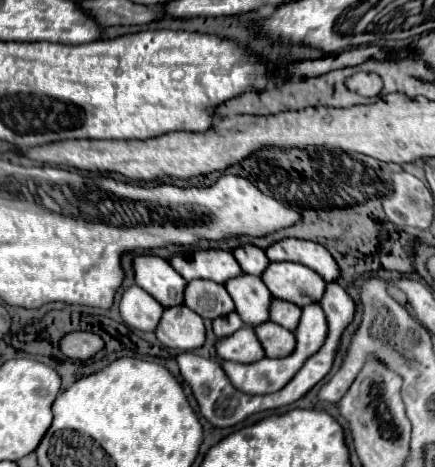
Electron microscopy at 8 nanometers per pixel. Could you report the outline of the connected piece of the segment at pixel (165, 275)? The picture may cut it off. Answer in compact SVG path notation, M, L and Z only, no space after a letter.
M138 255L132 261L136 285L148 291L160 305L172 307L182 303L186 279L158 255Z

